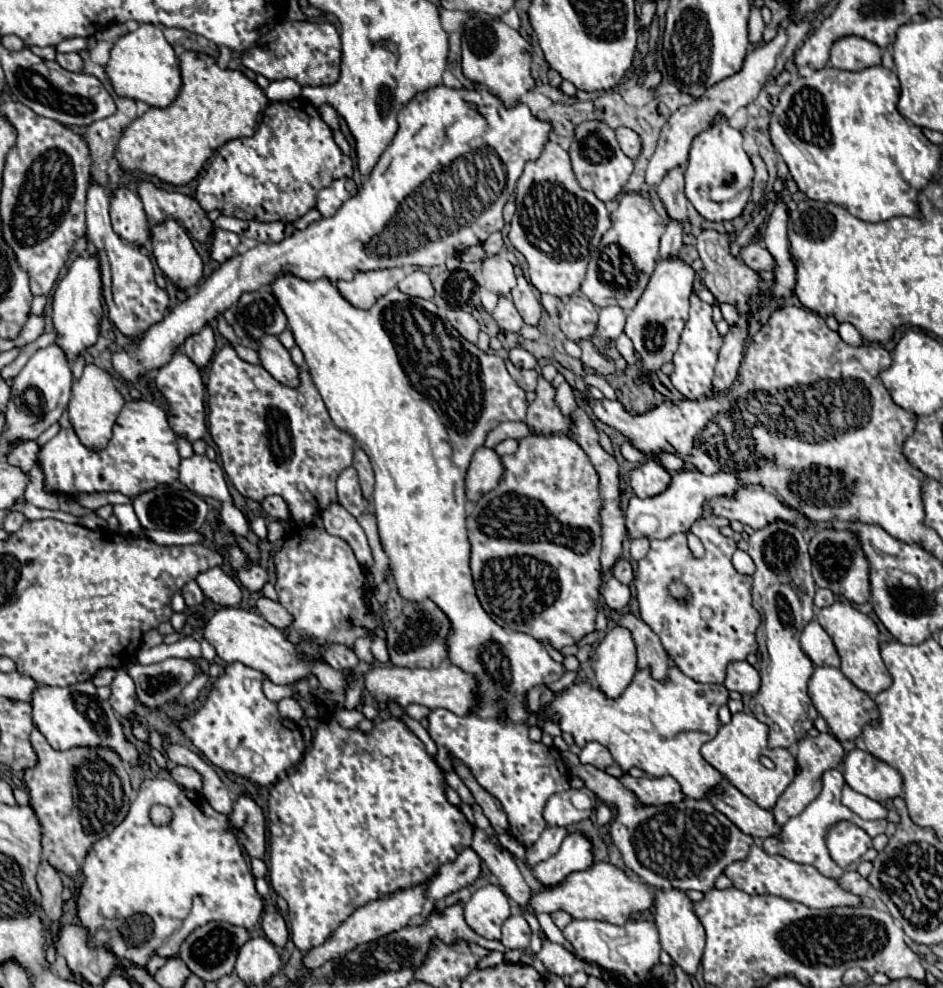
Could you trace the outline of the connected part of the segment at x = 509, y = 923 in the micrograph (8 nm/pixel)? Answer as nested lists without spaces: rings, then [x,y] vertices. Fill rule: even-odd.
[[[514,912],[504,924],[502,924],[502,938],[500,942],[510,950],[526,950],[530,942],[530,926],[528,922]]]

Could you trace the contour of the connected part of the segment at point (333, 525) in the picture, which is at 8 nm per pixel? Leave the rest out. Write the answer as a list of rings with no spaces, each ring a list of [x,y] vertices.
[[[332,504],[328,510],[324,510],[322,520],[324,520],[324,528],[332,536],[338,536],[350,544],[358,562],[364,568],[372,568],[374,558],[372,558],[372,550],[368,546],[366,534],[362,530],[362,526],[356,522],[356,518],[346,508],[342,508],[340,504]]]

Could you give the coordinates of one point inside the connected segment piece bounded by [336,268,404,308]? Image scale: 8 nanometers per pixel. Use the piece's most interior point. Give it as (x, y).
(362, 292)

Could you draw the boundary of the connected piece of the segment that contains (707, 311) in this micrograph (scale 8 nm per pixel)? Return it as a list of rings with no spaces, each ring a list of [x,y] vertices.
[[[696,294],[690,296],[690,318],[680,334],[678,350],[674,352],[674,372],[670,374],[672,384],[687,399],[700,400],[711,393],[712,378],[714,378],[714,366],[718,360],[718,350],[722,344],[722,336],[712,320],[712,306],[702,302]]]

